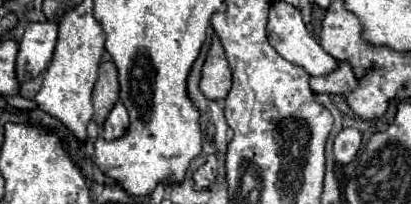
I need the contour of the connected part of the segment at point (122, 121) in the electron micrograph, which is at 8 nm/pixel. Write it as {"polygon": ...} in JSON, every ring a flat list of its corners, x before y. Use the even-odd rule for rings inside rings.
{"polygon":[[117,101,115,103,115,107,111,109,111,113,109,113,109,117,105,119,105,123,103,123,103,131,101,131,101,137,103,139,117,139,117,137,121,137,123,135,123,131,127,129,127,125,129,125,129,115,127,115,127,109]]}

